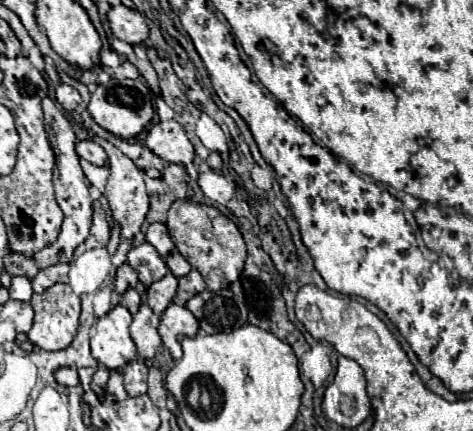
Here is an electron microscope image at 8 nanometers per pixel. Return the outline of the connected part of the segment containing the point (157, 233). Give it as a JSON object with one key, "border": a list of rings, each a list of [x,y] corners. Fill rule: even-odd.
{"border":[[[152,223],[146,231],[146,241],[154,245],[160,255],[168,255],[174,249],[174,243],[168,235],[168,227],[164,223]]]}

